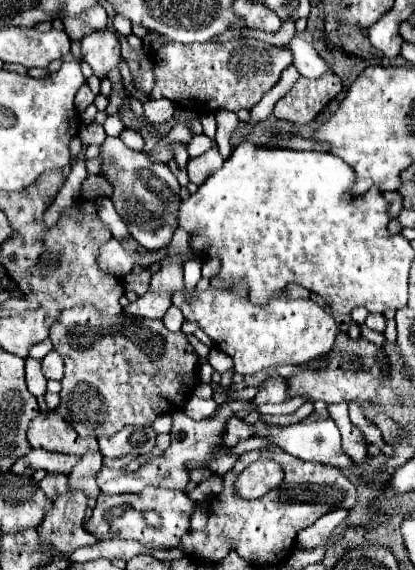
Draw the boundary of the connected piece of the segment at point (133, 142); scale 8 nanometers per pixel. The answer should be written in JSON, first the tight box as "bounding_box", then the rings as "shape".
{"bounding_box":[120,130,144,151],"shape":[[[124,130],[122,134],[120,134],[120,140],[128,146],[128,148],[132,148],[135,151],[142,151],[144,147],[144,139],[140,132],[136,132],[136,130]]]}

